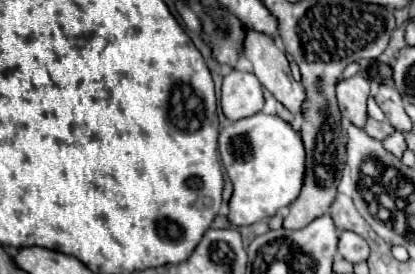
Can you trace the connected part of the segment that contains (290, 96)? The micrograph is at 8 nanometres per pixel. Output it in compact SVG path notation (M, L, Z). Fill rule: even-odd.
M247 30L243 56L253 64L259 82L295 116L303 112L305 88L291 76L289 60L269 36Z

